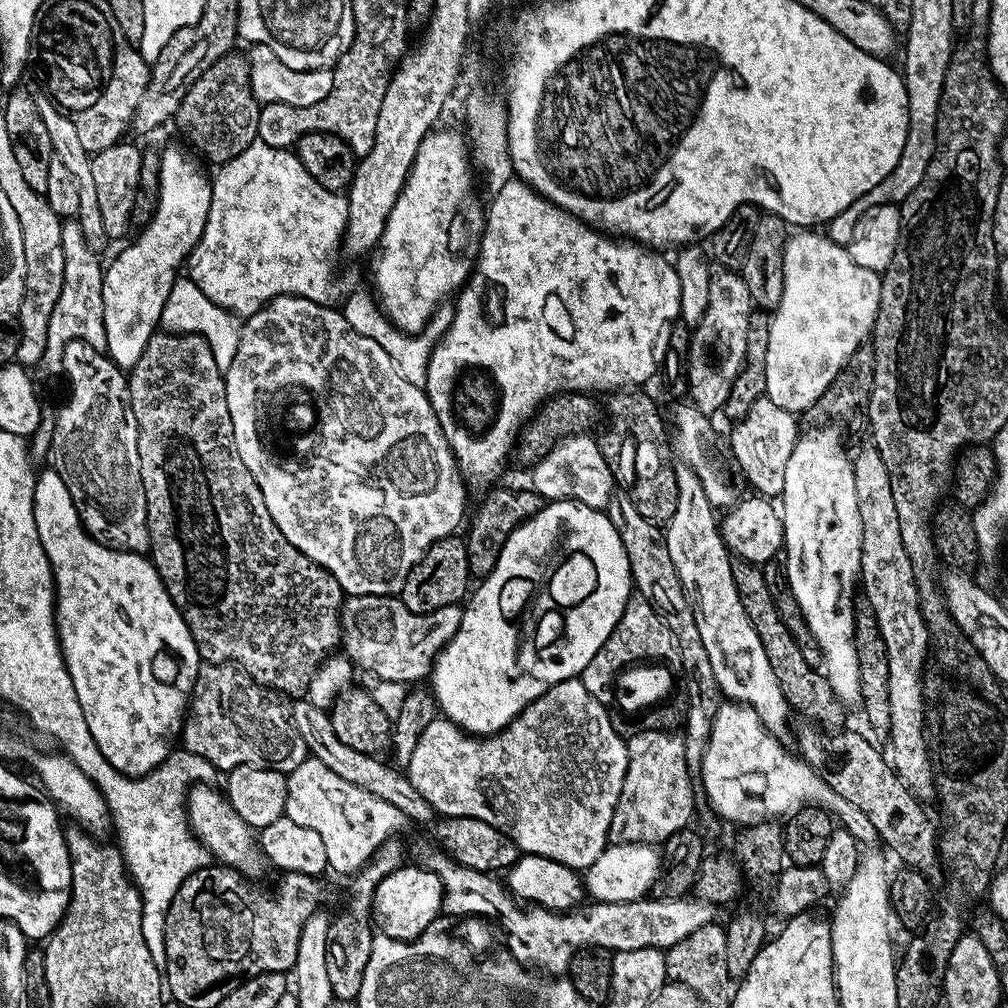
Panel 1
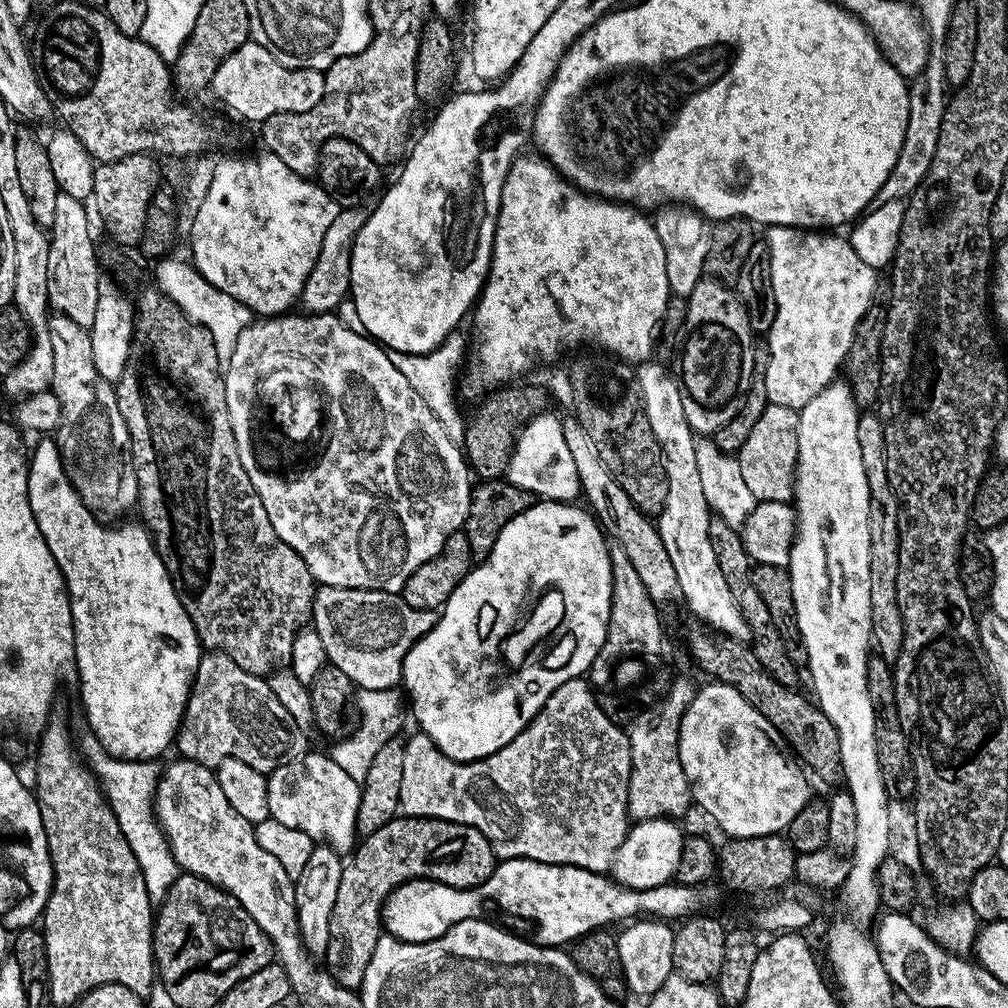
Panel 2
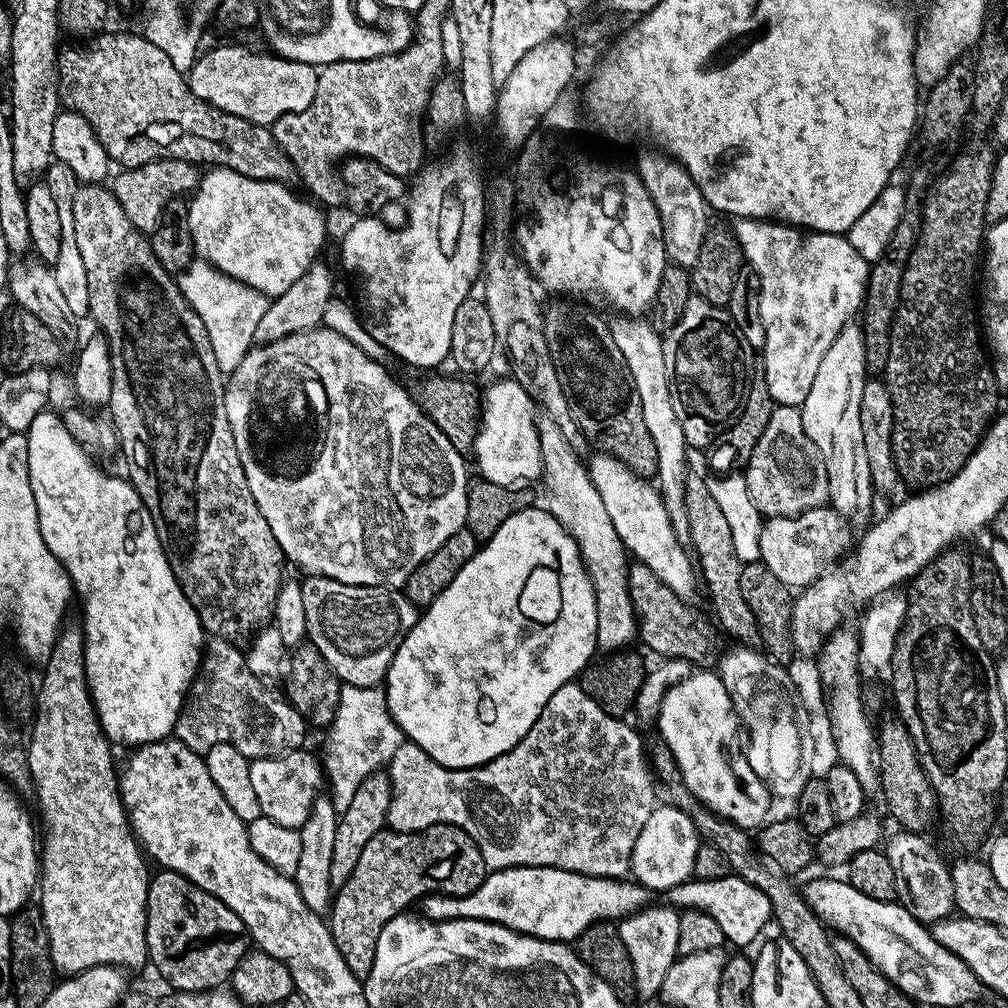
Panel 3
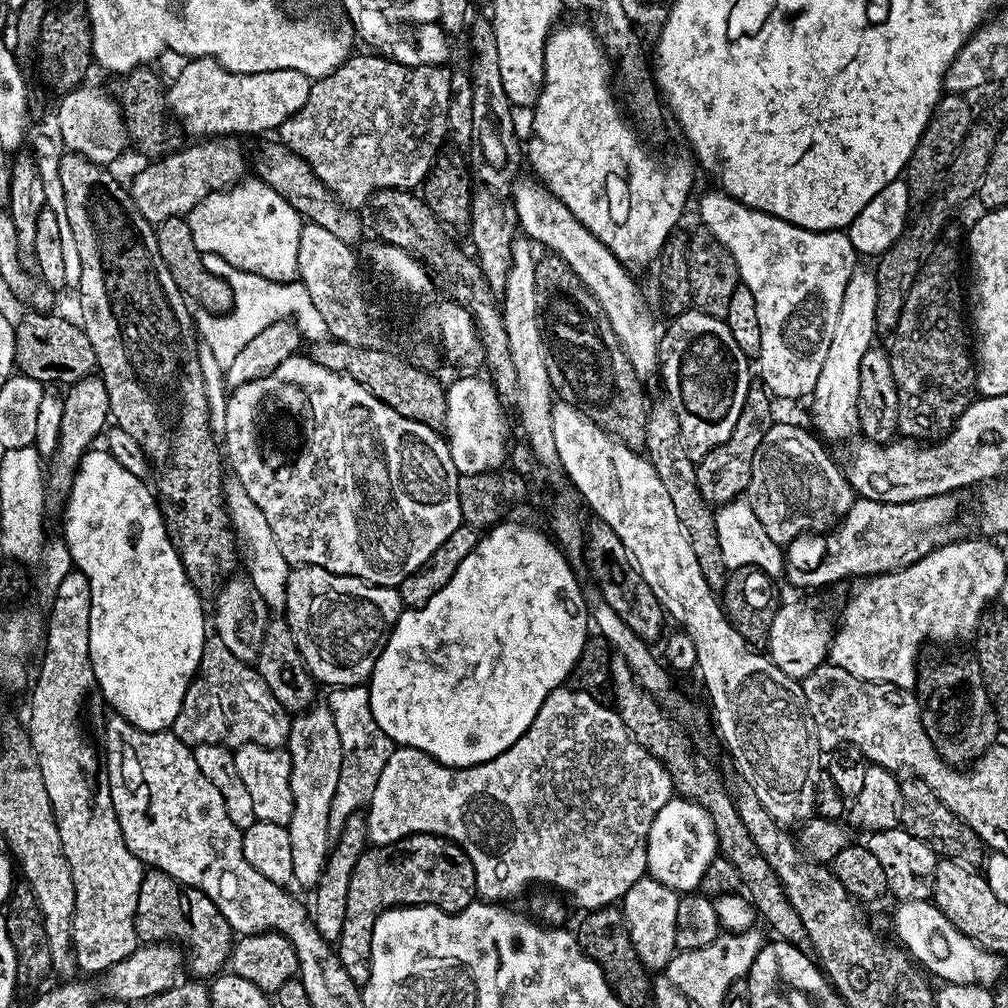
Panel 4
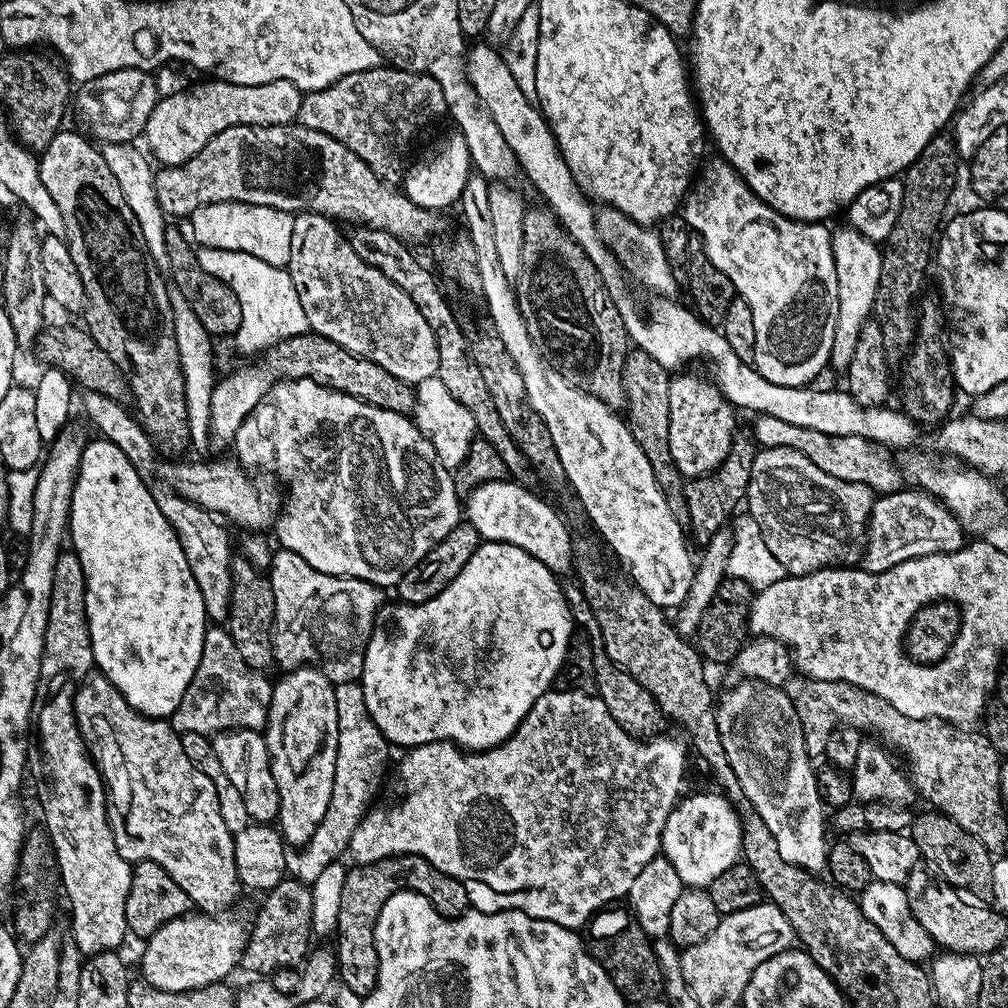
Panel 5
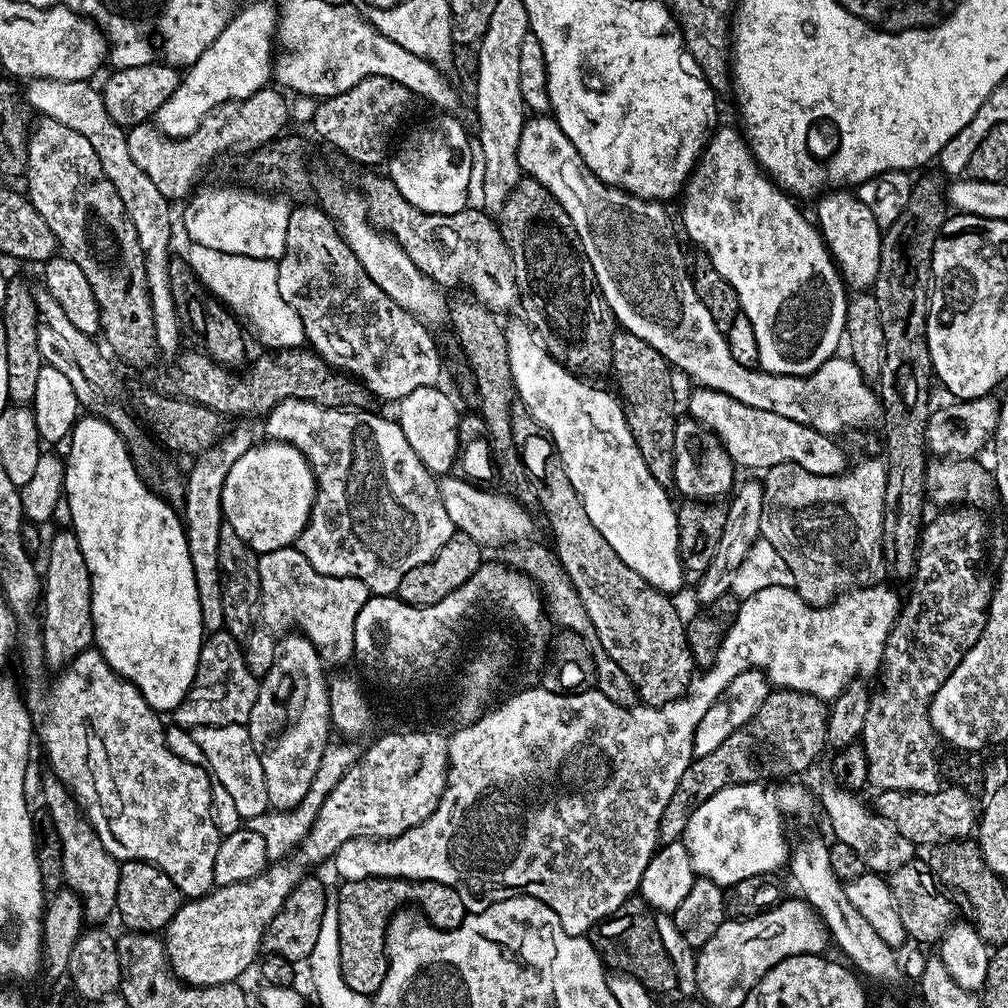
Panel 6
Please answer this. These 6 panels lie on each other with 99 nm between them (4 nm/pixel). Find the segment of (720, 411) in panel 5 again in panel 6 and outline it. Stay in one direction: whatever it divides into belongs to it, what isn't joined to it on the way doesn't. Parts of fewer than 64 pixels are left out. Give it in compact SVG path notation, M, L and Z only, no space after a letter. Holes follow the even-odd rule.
M691 418L681 419L676 425L674 434L674 454L676 457L672 482L675 491L680 491L685 501L716 502L733 491L738 469L728 457L724 443L709 428Z

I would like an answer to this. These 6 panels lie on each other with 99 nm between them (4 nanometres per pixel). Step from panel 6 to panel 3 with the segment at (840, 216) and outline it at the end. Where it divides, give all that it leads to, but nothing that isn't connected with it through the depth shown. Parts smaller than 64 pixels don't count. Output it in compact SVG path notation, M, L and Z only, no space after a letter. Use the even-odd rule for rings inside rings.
M850 322L834 338L822 362L818 362L818 374L810 382L810 394L806 394L799 407L802 426L824 459L831 507L849 522L862 519L871 510L874 495L870 462L866 462L866 446L862 446L862 418L858 418L862 386L868 375L863 327Z

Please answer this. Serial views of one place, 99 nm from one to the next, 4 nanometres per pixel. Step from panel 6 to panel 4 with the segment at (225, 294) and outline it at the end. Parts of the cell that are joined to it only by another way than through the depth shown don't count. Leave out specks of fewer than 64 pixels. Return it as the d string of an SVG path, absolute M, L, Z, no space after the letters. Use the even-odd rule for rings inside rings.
M203 254L202 266L210 270L218 278L222 278L230 286L232 291L232 310L227 314L204 314L198 320L198 336L206 346L210 346L215 358L226 369L230 362L244 349L246 342L250 342L266 326L278 324L291 318L296 329L300 331L301 337L305 341L315 342L329 339L328 327L318 314L318 306L310 302L310 294L306 286L299 282L283 284L274 282L270 278L262 278L258 274L250 274L246 270L238 270L226 262L226 258L218 258L218 254Z

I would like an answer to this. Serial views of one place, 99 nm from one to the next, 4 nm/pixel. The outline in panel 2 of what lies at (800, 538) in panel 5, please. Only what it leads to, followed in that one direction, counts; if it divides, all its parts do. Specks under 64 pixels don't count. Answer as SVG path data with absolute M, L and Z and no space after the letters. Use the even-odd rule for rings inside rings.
M768 403L766 410L762 410L762 418L754 422L750 438L746 438L740 448L738 459L743 481L756 502L788 502L793 499L799 421L800 414L797 409Z

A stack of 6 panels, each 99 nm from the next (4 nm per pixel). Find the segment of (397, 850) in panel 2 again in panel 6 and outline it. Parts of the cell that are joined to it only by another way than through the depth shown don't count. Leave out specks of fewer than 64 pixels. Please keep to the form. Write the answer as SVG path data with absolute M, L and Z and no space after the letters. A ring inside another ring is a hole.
M391 878L345 879L340 892L335 893L338 902L338 946L342 962L342 978L350 990L373 997L382 986L388 969L388 922L408 899L417 900L424 907L423 915L437 925L452 926L457 923L455 912L463 913L465 906L450 886L435 884L433 880L409 882Z

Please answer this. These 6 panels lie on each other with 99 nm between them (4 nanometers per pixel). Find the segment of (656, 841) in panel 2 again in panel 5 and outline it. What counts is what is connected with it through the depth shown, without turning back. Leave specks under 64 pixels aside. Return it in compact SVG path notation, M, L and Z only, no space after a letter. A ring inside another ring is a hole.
M713 791L700 792L697 796L685 795L666 818L666 826L662 830L662 855L672 863L674 870L678 870L678 878L683 884L690 888L707 889L714 878L736 865L744 851L741 813L736 813L739 811L725 795Z

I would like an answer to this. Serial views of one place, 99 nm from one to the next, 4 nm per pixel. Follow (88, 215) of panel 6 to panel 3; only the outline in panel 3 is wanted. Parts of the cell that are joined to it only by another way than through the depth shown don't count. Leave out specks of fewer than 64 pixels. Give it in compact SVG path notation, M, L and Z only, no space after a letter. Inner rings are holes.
M86 184L76 189L76 197L73 204L74 214L74 237L78 244L79 253L82 254L83 265L86 266L87 285L89 287L89 313L91 318L96 319L96 324L101 333L107 337L108 349L110 350L110 358L112 359L112 389L110 390L110 398L108 399L106 408L110 413L110 420L115 425L116 432L119 436L119 447L124 452L124 456L128 459L128 472L126 471L127 479L134 486L134 490L142 498L142 502L146 506L146 510L150 510L150 518L154 518L154 530L158 530L158 538L162 542L162 550L166 554L166 558L170 560L170 570L174 570L174 578L178 582L178 586L182 586L182 594L186 594L186 598L190 602L190 606L194 606L194 610L198 614L201 626L204 627L205 633L212 638L224 637L233 642L239 641L239 636L245 638L251 637L253 634L260 631L273 619L273 608L276 602L276 596L279 594L281 586L282 574L280 574L280 567L286 564L286 557L284 551L278 546L278 542L274 538L274 534L270 530L270 526L266 522L266 518L262 518L262 510L258 510L258 502L254 502L254 494L250 494L250 486L246 482L246 474L242 470L242 462L238 458L238 446L234 446L234 434L230 430L230 422L226 418L226 406L224 405L224 389L226 387L225 373L220 373L220 364L216 361L216 352L218 356L218 348L211 340L210 330L202 322L202 318L198 318L198 314L188 302L187 295L180 291L180 285L174 279L173 273L167 272L162 266L162 262L158 262L158 258L154 258L154 250L152 249L152 241L145 233L140 232L135 226L134 222L130 222L130 218L126 218L126 210L122 210L122 206L118 206L118 198L114 198L111 187L104 184Z

